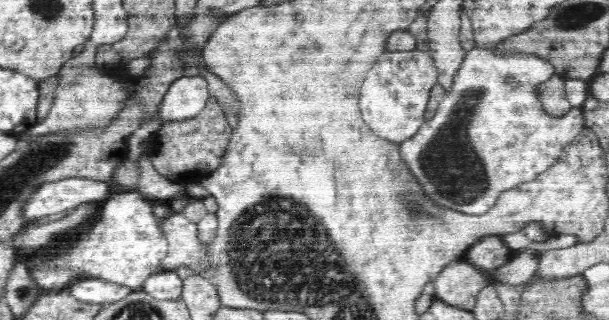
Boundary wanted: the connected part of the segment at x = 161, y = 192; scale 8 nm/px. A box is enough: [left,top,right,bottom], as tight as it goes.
[136,155,182,203]

